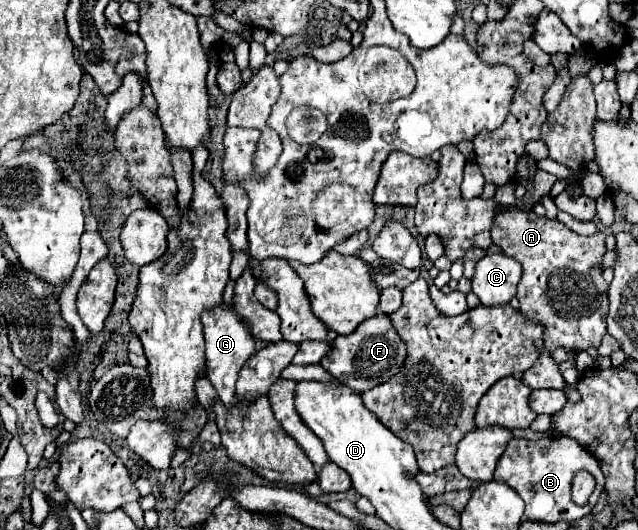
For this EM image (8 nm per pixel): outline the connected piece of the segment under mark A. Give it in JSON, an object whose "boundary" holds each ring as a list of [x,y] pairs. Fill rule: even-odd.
{"boundary":[[[499,208],[499,214],[493,220],[491,230],[493,244],[503,248],[503,254],[515,258],[523,266],[523,276],[517,286],[517,300],[521,304],[521,314],[531,322],[543,326],[545,350],[567,348],[573,352],[587,350],[589,346],[599,346],[601,338],[607,332],[607,282],[603,280],[603,254],[605,250],[605,234],[597,232],[593,236],[579,236],[569,230],[559,220],[549,220],[545,216],[537,216],[533,210],[517,210],[517,208]]]}

